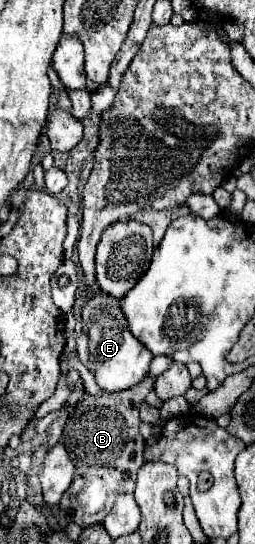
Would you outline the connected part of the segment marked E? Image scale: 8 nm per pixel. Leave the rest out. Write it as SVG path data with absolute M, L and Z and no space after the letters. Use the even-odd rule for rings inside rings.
M103 291L95 293L95 297L89 297L83 307L83 333L77 337L77 353L81 363L95 373L97 385L109 393L129 389L143 381L153 359L151 351L139 345L139 339L135 339L135 335L127 329L121 301Z

